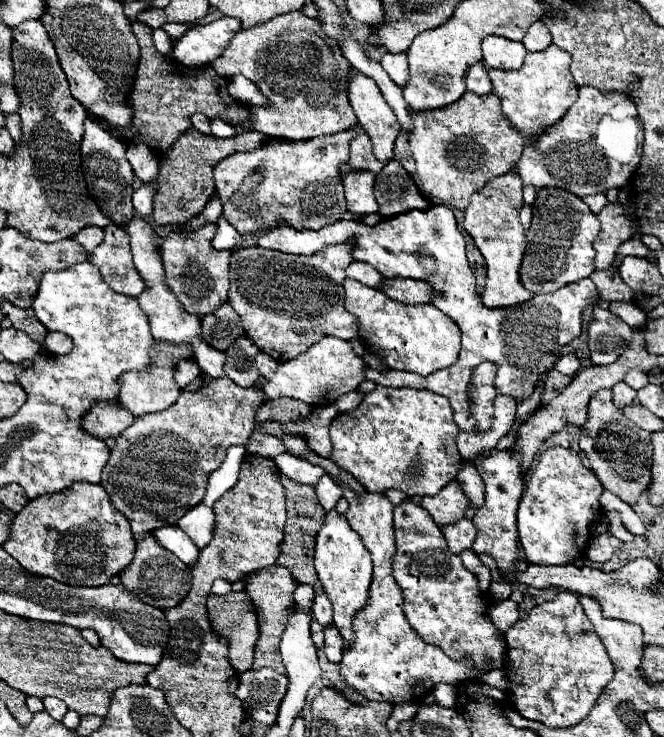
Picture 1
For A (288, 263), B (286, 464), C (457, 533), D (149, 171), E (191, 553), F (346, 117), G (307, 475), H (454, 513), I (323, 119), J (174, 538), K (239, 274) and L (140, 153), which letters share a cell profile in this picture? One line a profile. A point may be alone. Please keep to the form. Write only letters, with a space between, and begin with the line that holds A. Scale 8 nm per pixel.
A K
B G
C
D L
E J
F I
H

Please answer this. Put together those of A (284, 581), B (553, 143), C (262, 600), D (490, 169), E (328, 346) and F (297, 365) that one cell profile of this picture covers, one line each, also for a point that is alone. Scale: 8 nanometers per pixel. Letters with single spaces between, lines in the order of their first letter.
A C
B
D
E F

